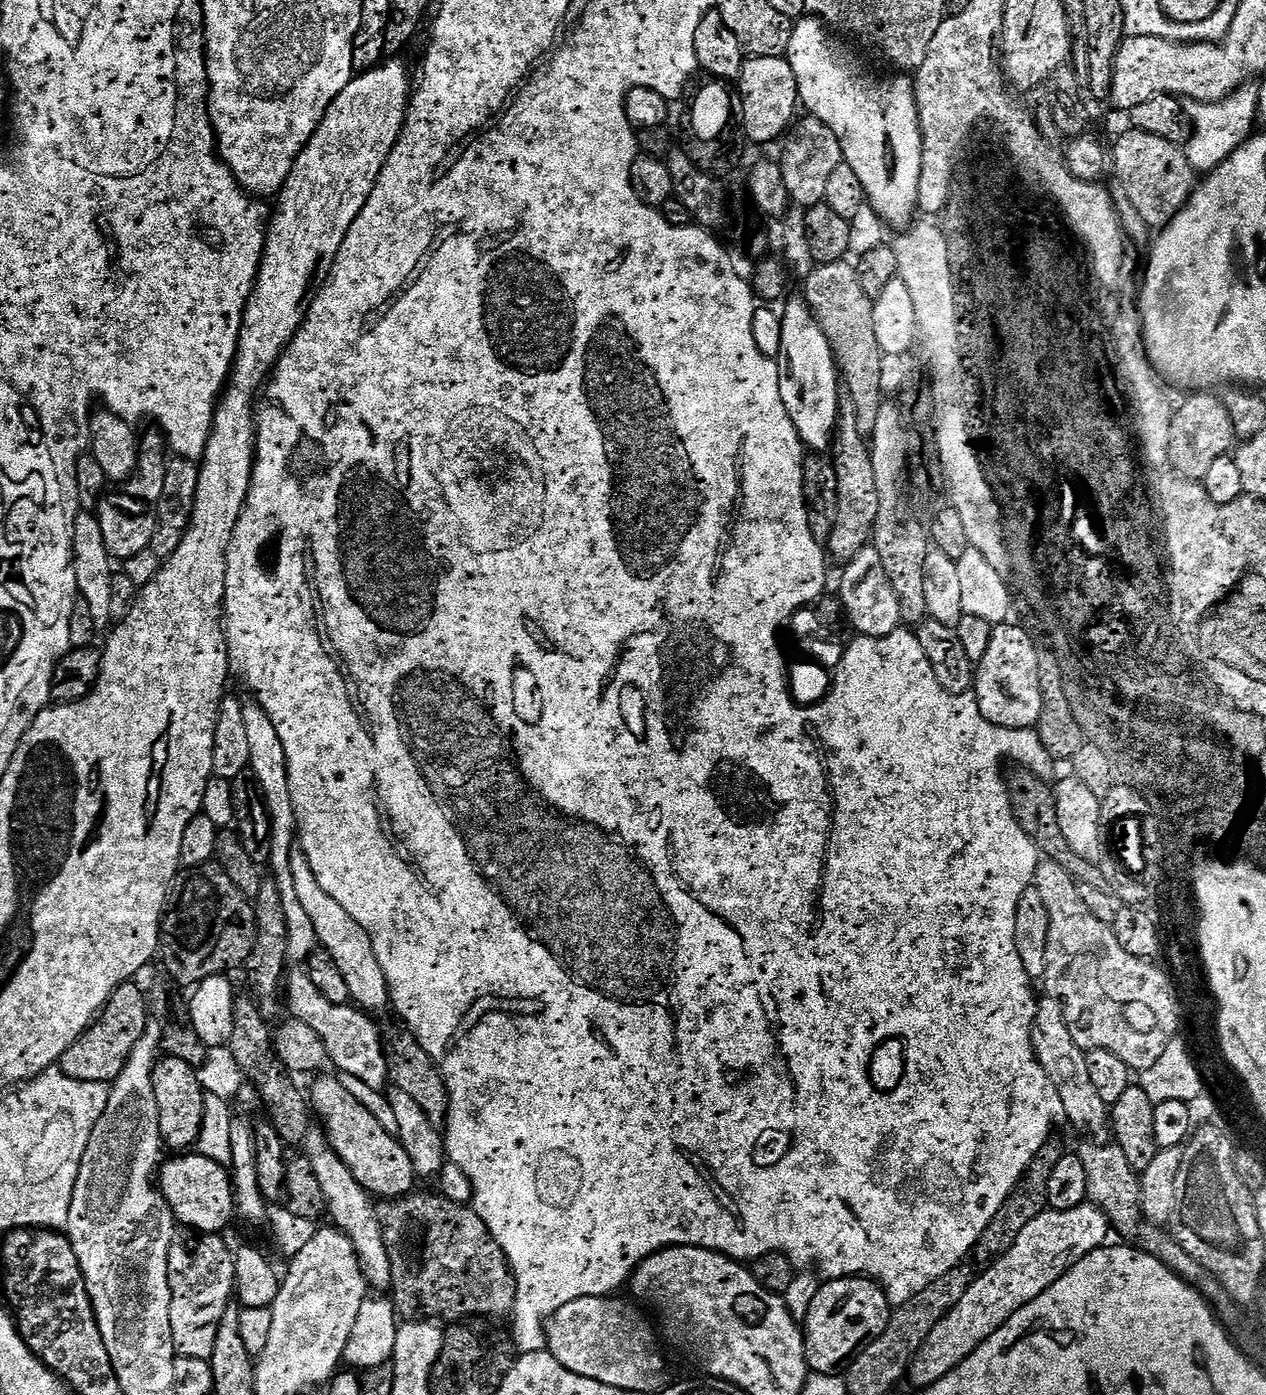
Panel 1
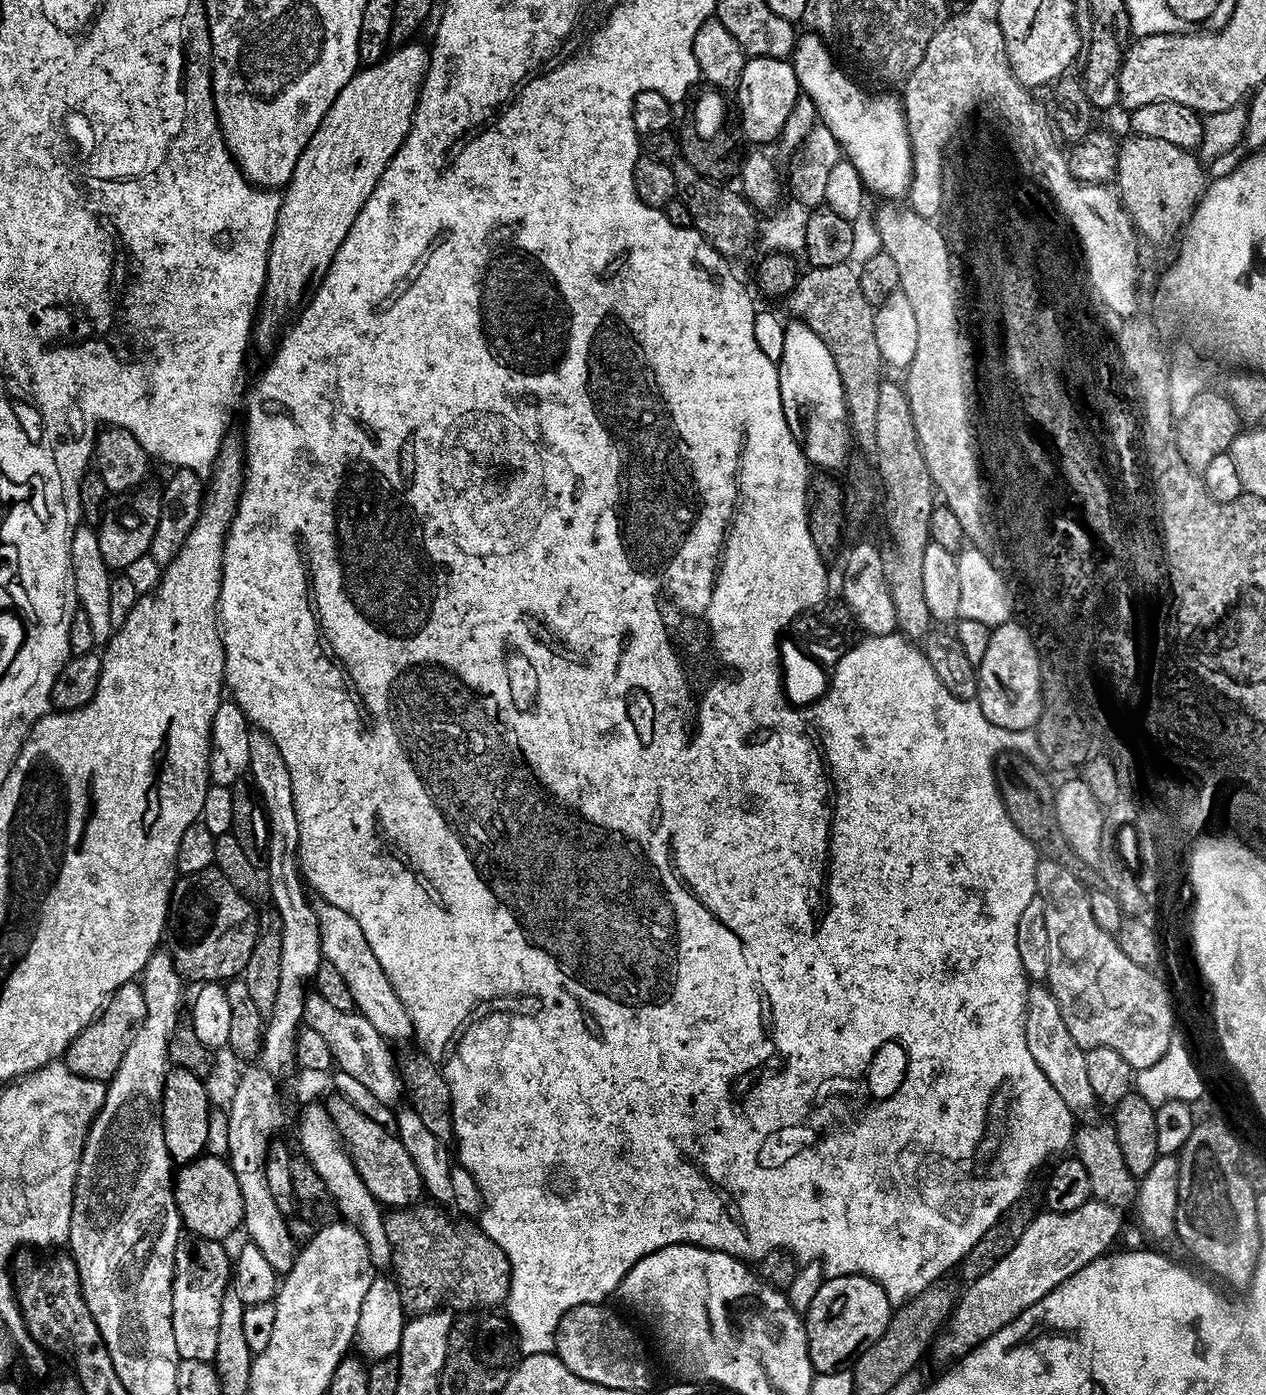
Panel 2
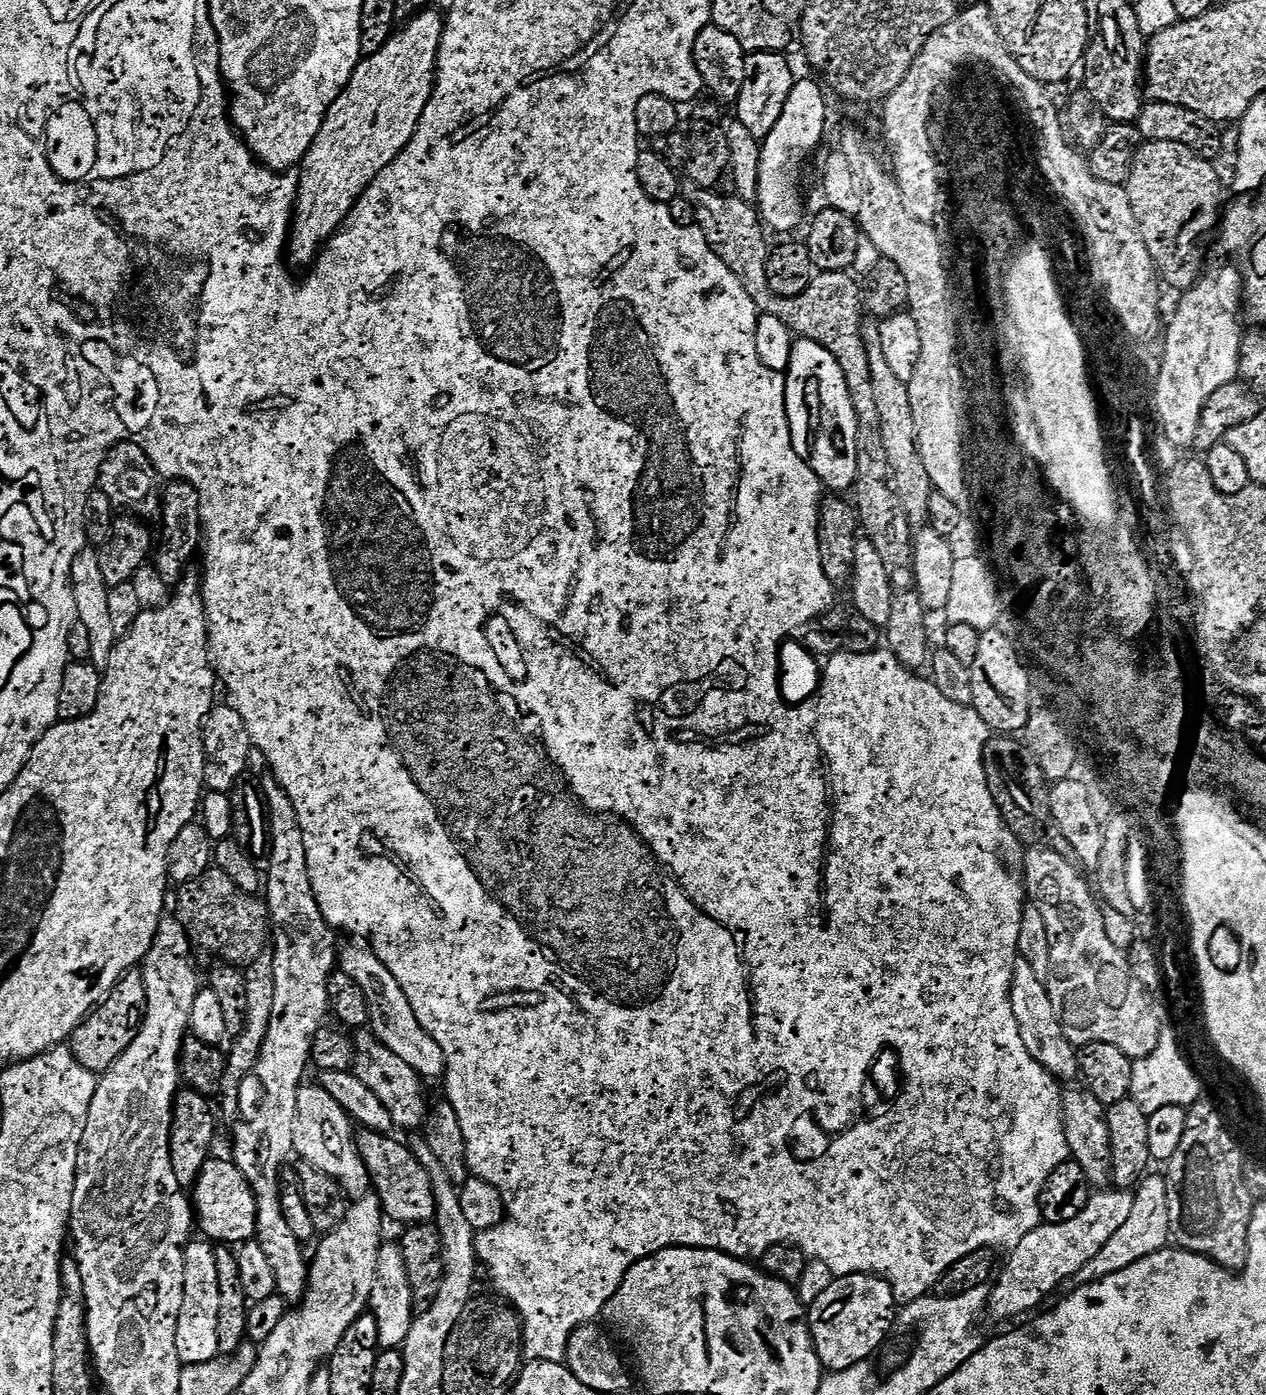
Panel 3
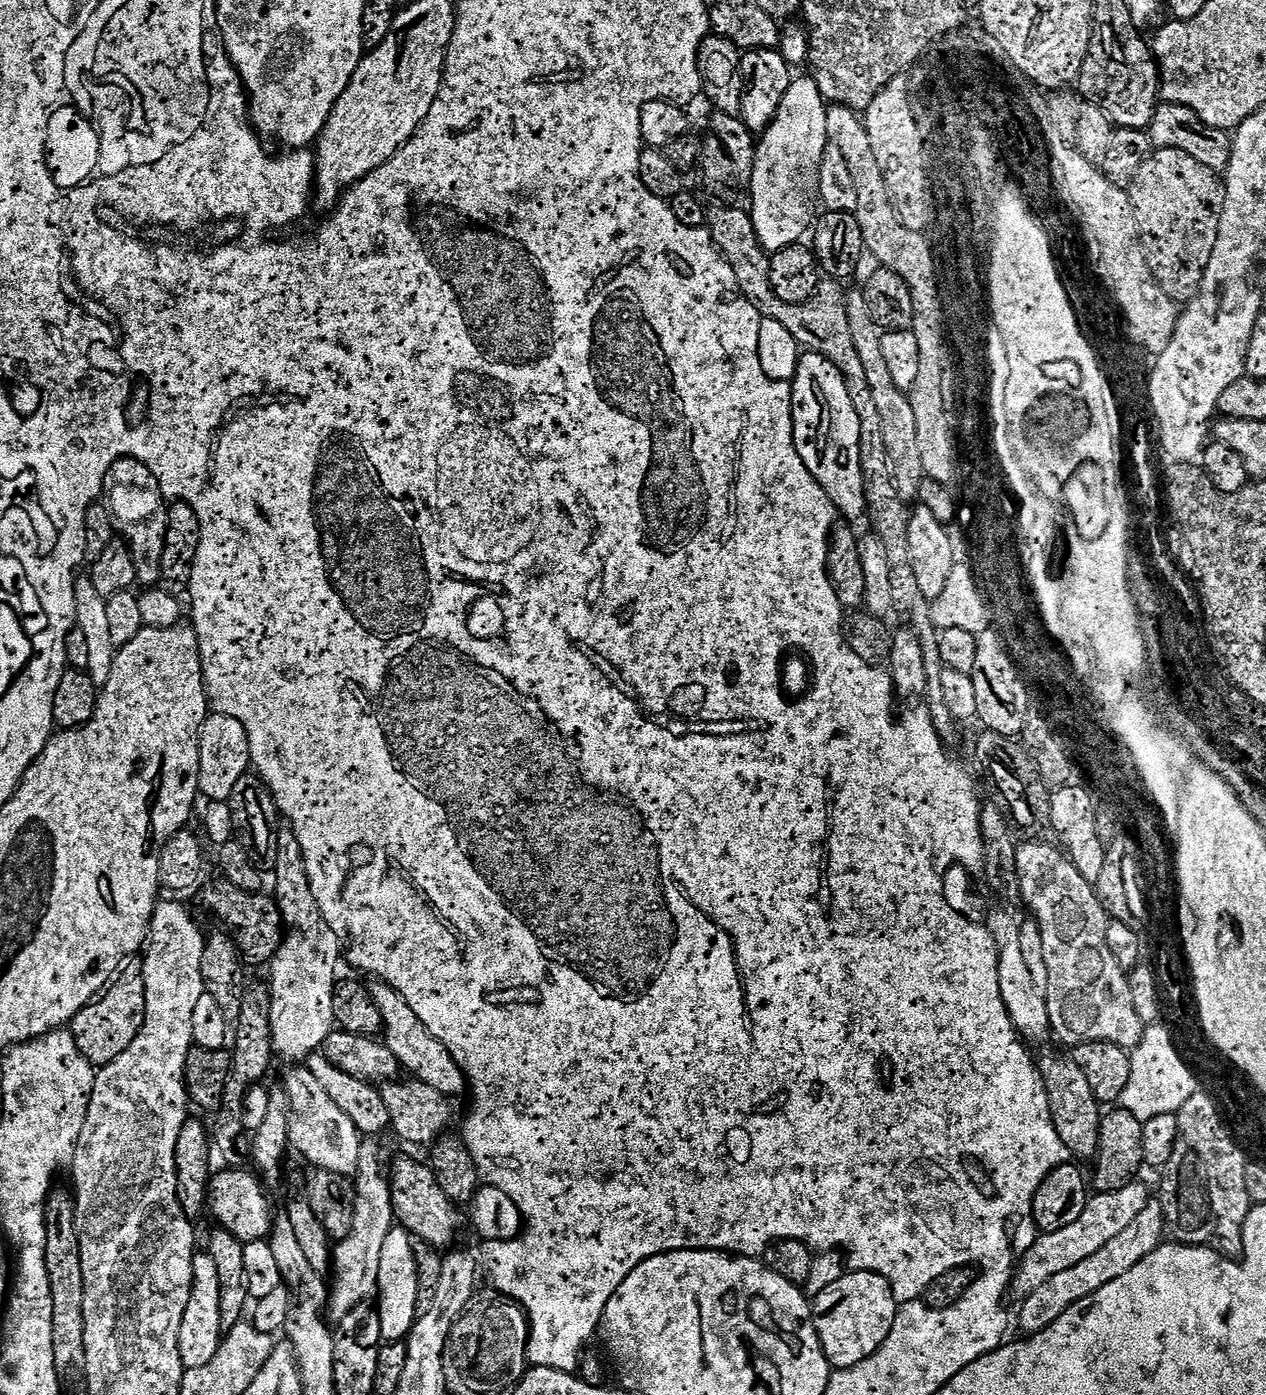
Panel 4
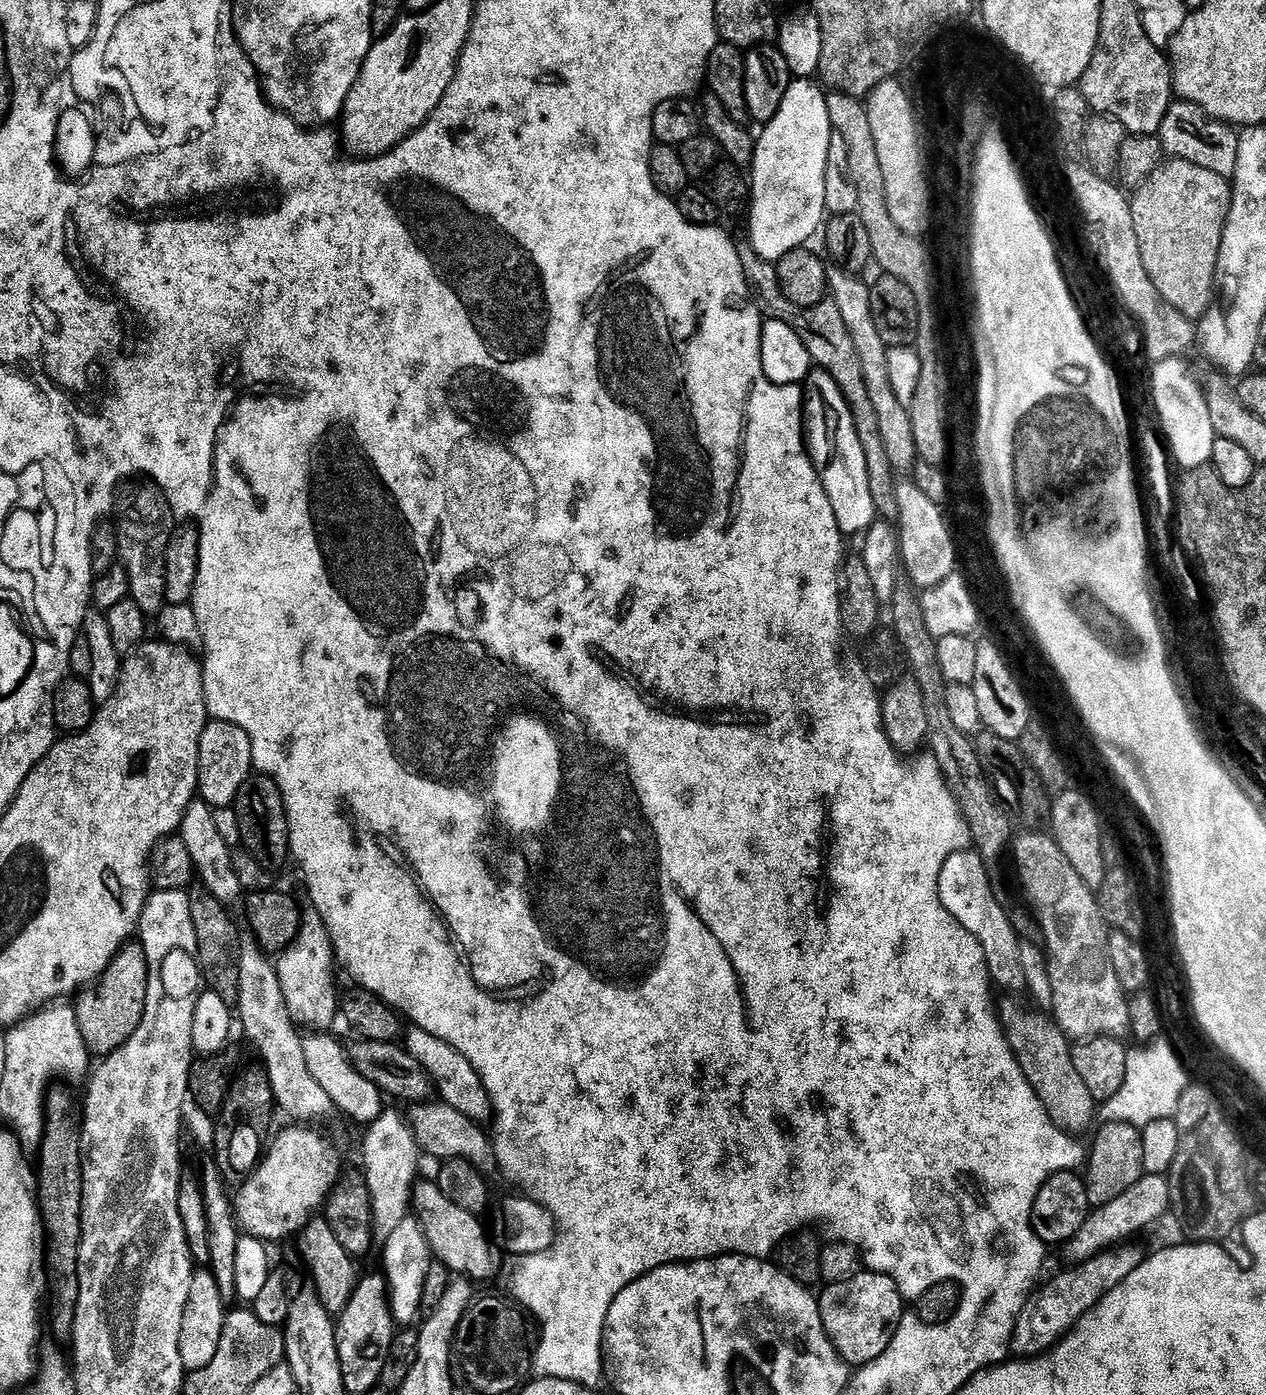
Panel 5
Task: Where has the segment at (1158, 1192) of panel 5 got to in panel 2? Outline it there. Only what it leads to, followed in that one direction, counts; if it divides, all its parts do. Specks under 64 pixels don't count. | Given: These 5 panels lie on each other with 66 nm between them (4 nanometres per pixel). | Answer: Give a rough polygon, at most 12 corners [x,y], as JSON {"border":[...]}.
{"border":[[1121,1213],[1033,1219],[957,1303],[967,1354],[1113,1251]]}

